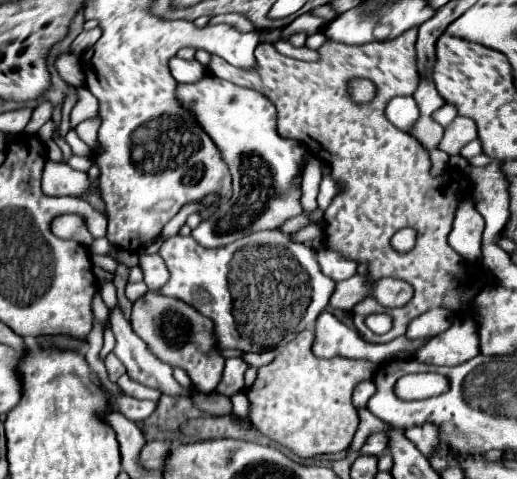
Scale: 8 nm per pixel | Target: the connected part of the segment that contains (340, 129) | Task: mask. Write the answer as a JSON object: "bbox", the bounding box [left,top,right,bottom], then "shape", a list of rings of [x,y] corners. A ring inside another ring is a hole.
{"bbox":[208,28,491,344],"shape":[[[410,28],[396,38],[362,46],[346,46],[328,38],[318,48],[318,62],[298,62],[280,56],[272,44],[256,46],[256,66],[252,70],[238,70],[220,56],[212,56],[208,62],[208,72],[212,76],[266,94],[278,110],[278,132],[282,138],[302,142],[308,152],[326,152],[326,164],[332,168],[332,178],[342,188],[324,212],[328,248],[348,260],[368,262],[368,284],[376,284],[380,278],[398,278],[414,288],[412,300],[402,308],[386,310],[374,296],[366,296],[352,308],[356,330],[372,344],[390,342],[402,336],[408,322],[430,308],[440,306],[450,312],[472,312],[476,306],[472,284],[480,284],[482,292],[491,283],[482,269],[479,282],[480,267],[474,269],[446,240],[459,200],[468,196],[472,204],[478,202],[469,194],[469,180],[456,180],[451,171],[432,176],[428,150],[384,116],[384,106],[390,98],[412,94],[418,86],[414,42],[416,30]],[[350,76],[376,82],[376,98],[370,104],[356,106],[348,98],[346,82]],[[402,228],[416,230],[416,244],[408,252],[398,252],[390,244],[392,236]],[[372,312],[388,312],[394,318],[392,330],[382,336],[368,330],[364,318]]]}

